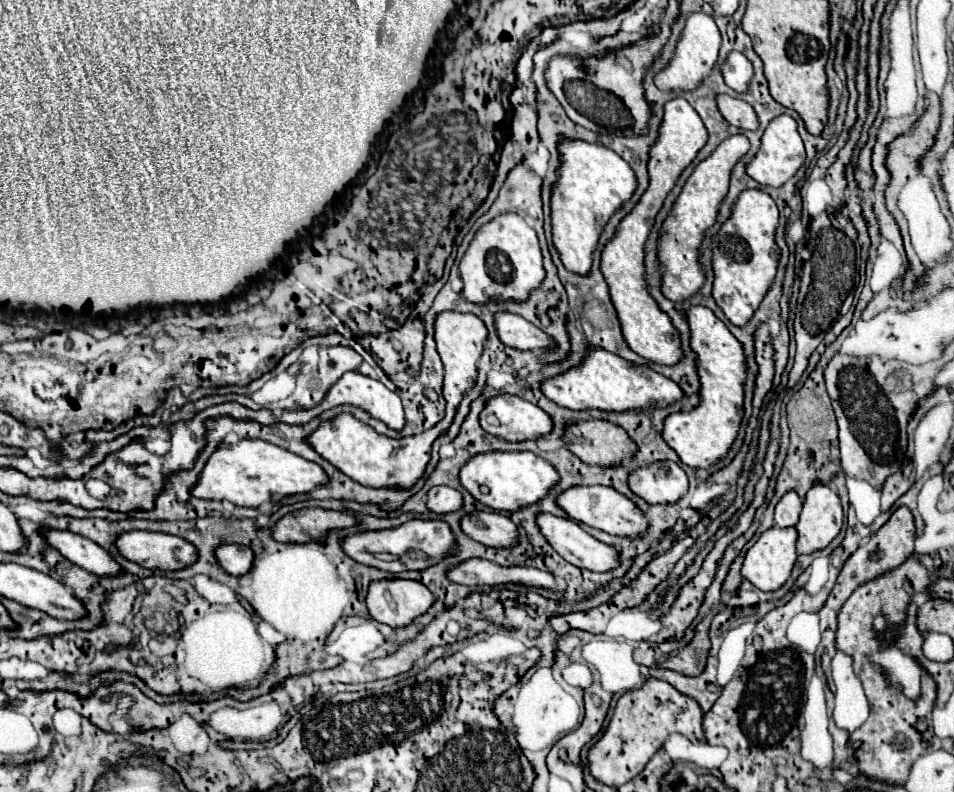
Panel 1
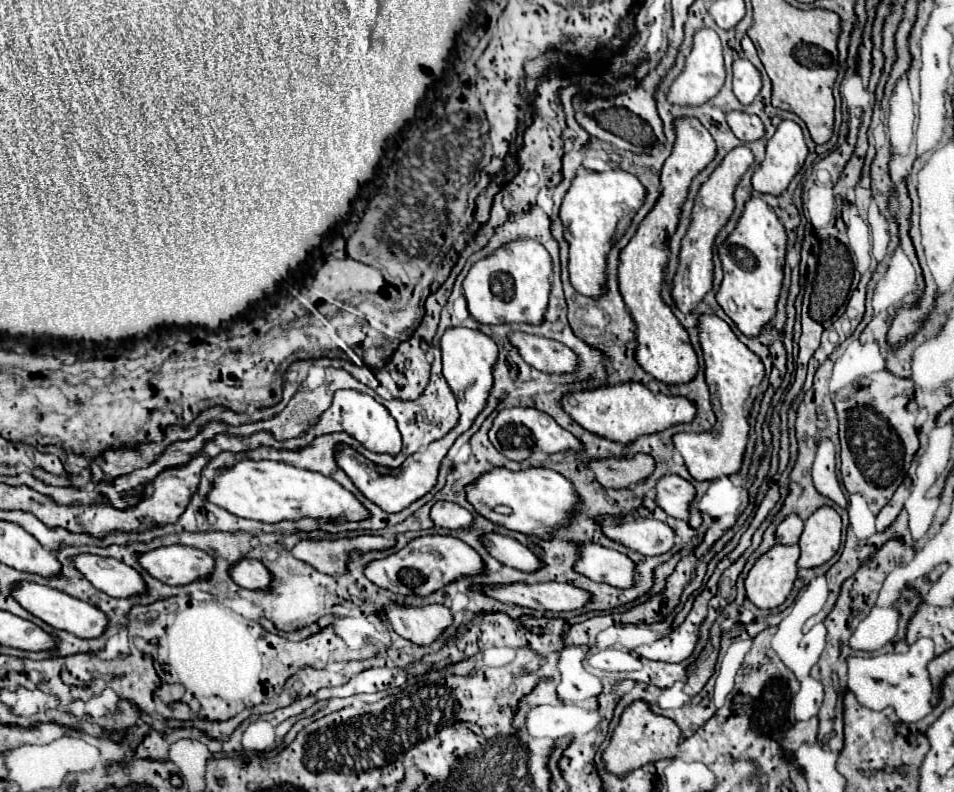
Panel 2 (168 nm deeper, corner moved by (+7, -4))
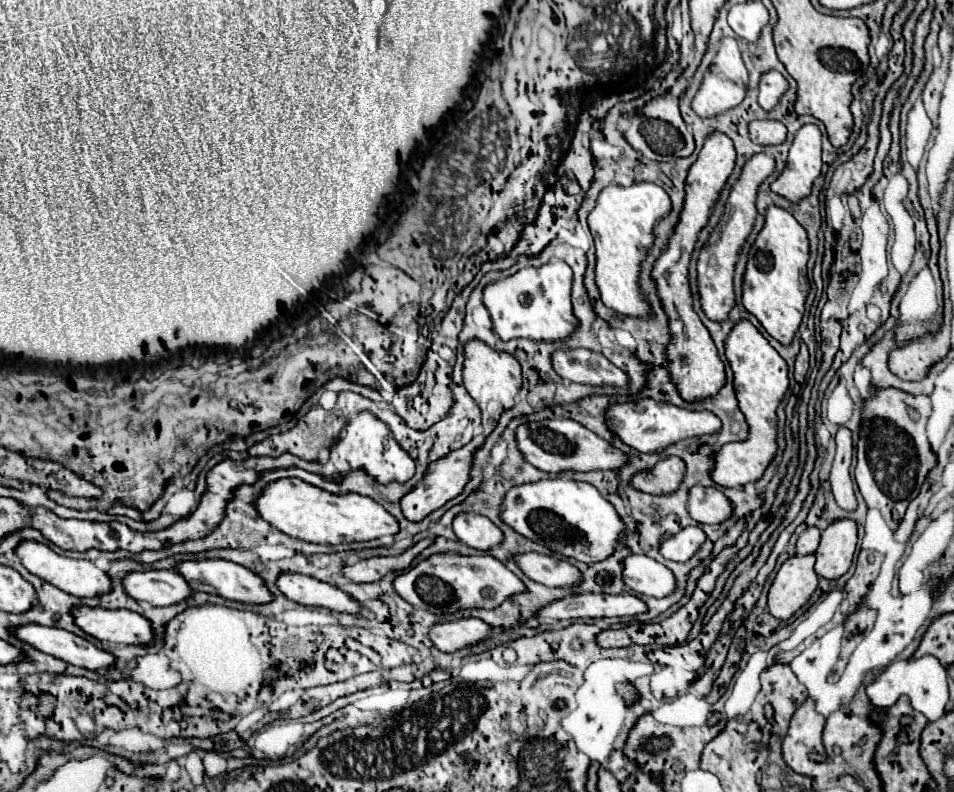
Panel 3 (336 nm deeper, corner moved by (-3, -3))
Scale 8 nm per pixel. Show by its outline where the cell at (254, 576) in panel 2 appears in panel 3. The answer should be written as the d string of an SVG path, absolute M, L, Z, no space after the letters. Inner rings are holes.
M281 573L277 577L277 587L279 591L301 605L309 607L327 607L331 611L343 611L343 613L357 613L359 603L351 599L347 593L341 589L321 583L309 575L299 575L299 573Z

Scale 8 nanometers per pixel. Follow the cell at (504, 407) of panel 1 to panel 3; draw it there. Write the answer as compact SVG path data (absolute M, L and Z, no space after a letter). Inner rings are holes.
M543 419L543 421L531 421L531 423L521 423L517 427L517 447L521 455L531 463L533 467L547 471L547 473L559 473L565 469L573 471L607 471L607 469L619 469L627 463L627 455L609 445L605 439L599 435L591 433L583 425L579 425L573 419Z

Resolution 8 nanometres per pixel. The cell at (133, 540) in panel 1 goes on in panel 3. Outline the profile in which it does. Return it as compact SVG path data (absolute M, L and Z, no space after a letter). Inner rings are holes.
M201 559L201 561L179 561L177 563L177 573L183 575L183 579L187 581L187 585L193 591L205 591L205 593L213 593L213 595L221 595L225 599L231 601L239 601L239 603L267 603L273 599L273 595L269 593L269 589L265 587L263 579L257 577L255 573L251 573L249 569L225 561L225 559Z

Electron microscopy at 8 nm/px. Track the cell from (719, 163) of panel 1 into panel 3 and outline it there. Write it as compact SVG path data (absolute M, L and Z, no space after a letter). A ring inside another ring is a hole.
M765 153L753 155L745 165L743 171L733 185L729 199L725 203L725 211L719 223L719 239L707 247L701 247L701 255L697 259L697 283L699 283L699 301L701 309L711 321L723 321L727 319L731 307L735 305L735 295L733 295L733 273L735 273L735 263L737 263L737 253L743 247L747 235L753 229L755 223L755 197L757 197L757 187L763 183L767 175L771 175L775 169L775 159L771 159Z

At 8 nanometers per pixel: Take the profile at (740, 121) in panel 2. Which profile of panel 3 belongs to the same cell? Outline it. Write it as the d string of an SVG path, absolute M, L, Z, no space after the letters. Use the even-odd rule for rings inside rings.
M757 119L749 123L749 137L753 143L759 145L779 145L785 141L787 129L783 123L773 119Z

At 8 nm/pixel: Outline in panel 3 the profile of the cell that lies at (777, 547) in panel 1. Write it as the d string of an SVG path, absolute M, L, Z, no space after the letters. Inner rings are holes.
M793 555L777 571L767 595L769 613L777 619L789 619L801 609L817 589L813 571L815 555Z

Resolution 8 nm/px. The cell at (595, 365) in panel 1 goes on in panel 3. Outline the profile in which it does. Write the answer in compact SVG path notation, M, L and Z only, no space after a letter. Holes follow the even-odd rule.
M645 397L645 399L637 399L637 401L609 405L607 407L607 427L625 445L629 445L641 453L655 453L655 451L661 451L667 445L677 443L687 437L717 433L721 429L721 421L711 411L689 411L689 409L681 409L673 403L663 403L663 401Z

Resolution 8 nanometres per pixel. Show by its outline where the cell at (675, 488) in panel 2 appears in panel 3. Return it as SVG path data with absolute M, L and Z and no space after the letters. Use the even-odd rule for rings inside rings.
M695 485L689 491L687 509L697 523L721 523L731 515L733 505L719 489Z

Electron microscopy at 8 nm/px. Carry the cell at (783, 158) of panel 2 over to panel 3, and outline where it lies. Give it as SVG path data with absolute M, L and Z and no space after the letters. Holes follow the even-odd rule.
M803 125L789 149L781 175L771 183L771 191L799 201L809 195L815 177L821 173L821 131L817 125Z

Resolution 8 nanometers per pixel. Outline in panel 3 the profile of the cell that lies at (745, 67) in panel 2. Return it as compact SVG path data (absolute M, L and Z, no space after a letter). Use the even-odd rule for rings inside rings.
M765 71L759 79L759 105L769 111L777 105L779 97L787 91L789 83L785 81L785 77L779 73L779 71Z

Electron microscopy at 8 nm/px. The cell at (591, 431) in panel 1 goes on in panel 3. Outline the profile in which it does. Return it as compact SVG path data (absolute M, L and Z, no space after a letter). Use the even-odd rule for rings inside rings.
M667 457L655 463L653 469L639 471L631 477L631 487L643 493L665 495L673 493L685 475L685 463L679 457Z

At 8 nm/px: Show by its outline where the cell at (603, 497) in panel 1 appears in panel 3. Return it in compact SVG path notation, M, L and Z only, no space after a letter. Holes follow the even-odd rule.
M685 527L679 535L667 535L663 543L659 543L659 551L665 559L687 561L699 545L705 541L705 533L699 527Z

